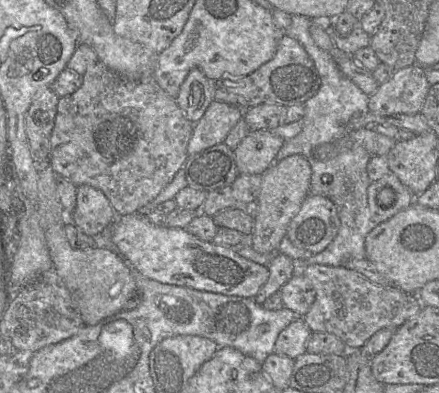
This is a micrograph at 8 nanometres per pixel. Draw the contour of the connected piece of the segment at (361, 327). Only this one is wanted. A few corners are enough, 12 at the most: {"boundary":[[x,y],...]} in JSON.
{"boundary":[[309,265],[312,333],[359,350],[422,303],[345,267]]}

